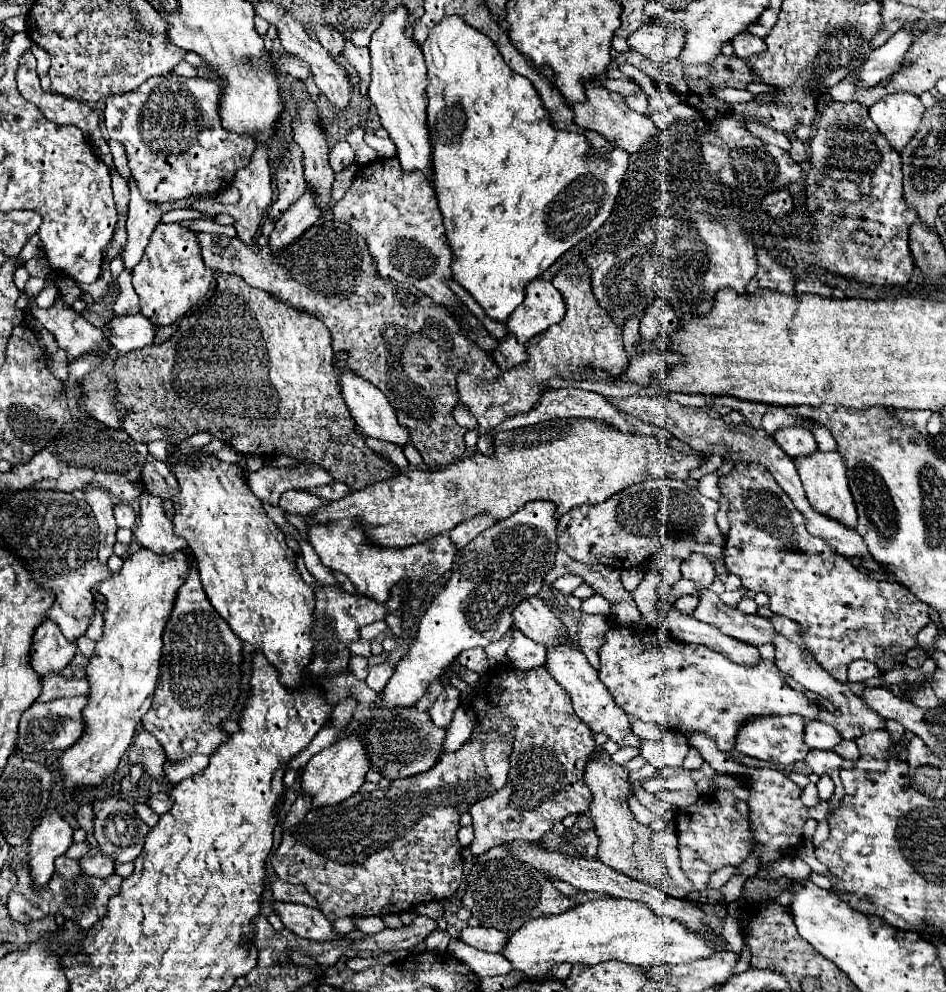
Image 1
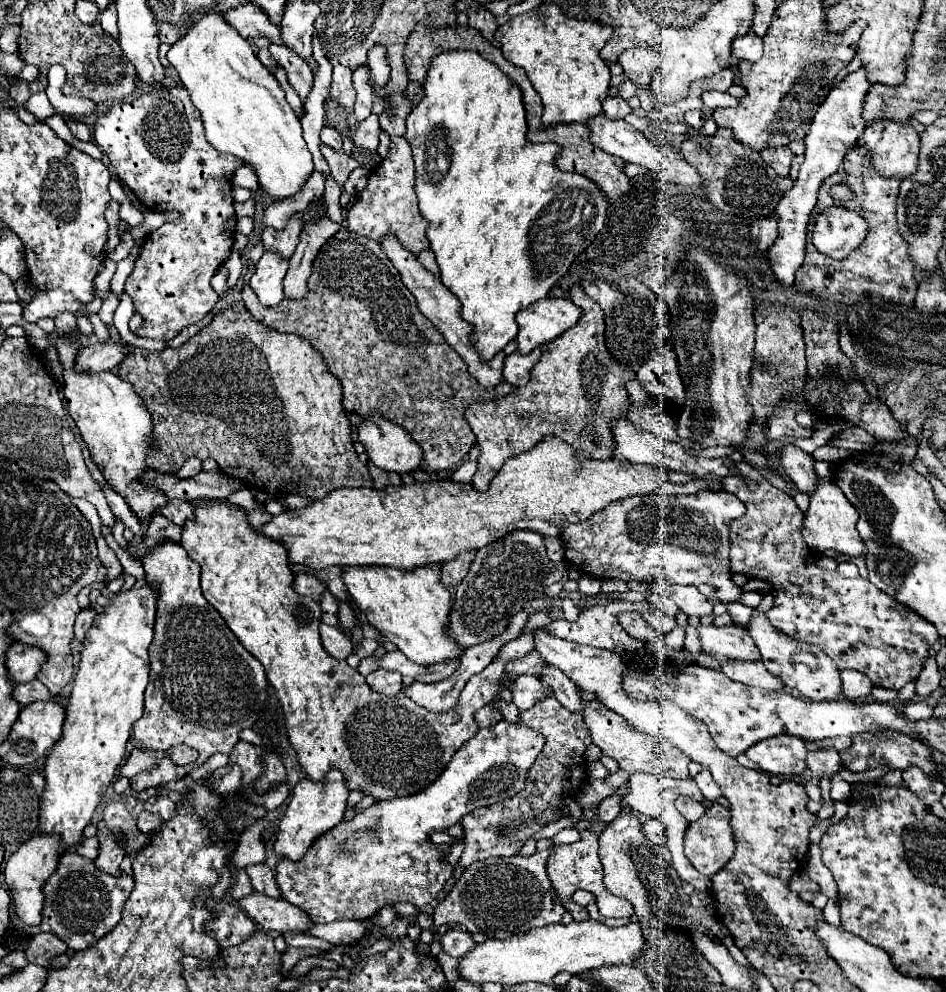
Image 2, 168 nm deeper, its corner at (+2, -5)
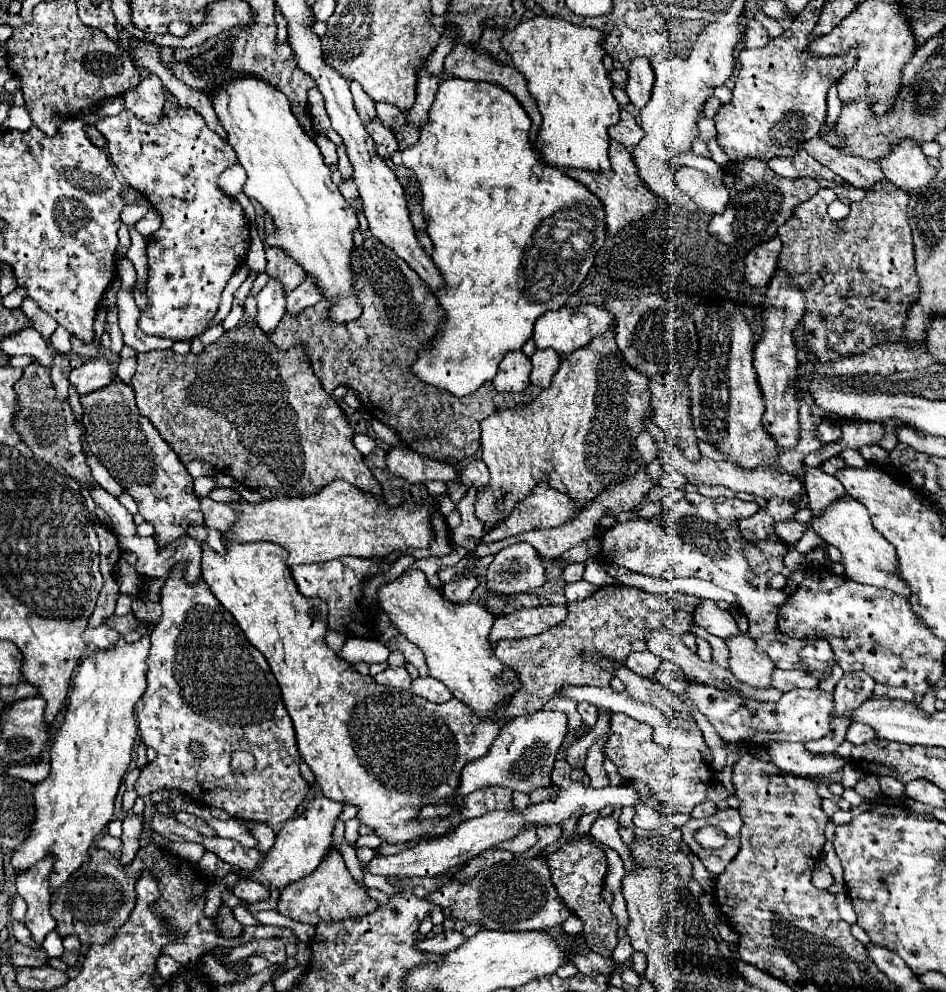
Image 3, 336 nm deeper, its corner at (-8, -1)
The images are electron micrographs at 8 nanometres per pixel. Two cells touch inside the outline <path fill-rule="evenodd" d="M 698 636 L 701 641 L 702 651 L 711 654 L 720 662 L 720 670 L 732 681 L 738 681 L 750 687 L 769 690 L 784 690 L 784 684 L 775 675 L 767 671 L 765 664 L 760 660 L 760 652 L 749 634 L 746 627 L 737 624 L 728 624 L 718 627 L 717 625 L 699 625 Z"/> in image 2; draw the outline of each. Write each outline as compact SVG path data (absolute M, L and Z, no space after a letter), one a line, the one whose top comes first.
M728 624L718 627L717 625L699 625L698 636L701 641L702 651L711 654L716 660L722 659L739 659L755 661L760 660L760 652L749 634L746 627L738 626L737 624Z
M722 659L719 662L720 670L732 681L760 689L785 689L782 681L767 671L762 660Z

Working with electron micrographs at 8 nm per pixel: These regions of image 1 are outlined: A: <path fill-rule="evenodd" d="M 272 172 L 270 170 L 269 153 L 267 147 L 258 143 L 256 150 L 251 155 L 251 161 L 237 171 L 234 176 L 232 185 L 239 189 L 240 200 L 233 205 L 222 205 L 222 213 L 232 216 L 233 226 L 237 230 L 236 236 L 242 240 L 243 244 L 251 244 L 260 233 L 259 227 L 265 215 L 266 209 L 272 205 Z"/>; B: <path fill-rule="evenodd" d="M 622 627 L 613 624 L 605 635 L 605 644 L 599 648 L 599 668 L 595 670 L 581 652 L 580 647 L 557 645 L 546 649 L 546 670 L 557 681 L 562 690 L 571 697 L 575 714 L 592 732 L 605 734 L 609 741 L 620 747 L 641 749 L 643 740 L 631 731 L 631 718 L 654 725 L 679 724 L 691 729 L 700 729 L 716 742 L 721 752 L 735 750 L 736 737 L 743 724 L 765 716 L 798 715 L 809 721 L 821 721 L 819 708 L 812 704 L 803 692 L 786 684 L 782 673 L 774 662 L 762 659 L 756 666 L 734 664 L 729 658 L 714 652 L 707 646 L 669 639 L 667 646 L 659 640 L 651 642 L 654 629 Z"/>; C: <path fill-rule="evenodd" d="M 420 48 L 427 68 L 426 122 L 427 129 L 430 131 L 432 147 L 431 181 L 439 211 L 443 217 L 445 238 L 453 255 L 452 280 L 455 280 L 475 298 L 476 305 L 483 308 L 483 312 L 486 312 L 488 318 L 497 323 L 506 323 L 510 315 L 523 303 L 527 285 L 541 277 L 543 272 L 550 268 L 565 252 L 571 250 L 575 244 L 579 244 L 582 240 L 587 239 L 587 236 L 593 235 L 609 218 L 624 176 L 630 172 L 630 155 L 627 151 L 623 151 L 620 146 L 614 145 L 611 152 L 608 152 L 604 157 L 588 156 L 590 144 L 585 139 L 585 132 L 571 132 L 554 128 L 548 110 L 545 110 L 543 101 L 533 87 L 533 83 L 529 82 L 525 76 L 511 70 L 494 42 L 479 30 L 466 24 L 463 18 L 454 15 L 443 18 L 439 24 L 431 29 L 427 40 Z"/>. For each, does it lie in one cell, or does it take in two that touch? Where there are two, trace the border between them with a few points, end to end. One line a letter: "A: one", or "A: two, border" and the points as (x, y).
A: one
B: two, border (598, 670), (598, 679), (606, 687), (613, 701), (630, 718)
C: one

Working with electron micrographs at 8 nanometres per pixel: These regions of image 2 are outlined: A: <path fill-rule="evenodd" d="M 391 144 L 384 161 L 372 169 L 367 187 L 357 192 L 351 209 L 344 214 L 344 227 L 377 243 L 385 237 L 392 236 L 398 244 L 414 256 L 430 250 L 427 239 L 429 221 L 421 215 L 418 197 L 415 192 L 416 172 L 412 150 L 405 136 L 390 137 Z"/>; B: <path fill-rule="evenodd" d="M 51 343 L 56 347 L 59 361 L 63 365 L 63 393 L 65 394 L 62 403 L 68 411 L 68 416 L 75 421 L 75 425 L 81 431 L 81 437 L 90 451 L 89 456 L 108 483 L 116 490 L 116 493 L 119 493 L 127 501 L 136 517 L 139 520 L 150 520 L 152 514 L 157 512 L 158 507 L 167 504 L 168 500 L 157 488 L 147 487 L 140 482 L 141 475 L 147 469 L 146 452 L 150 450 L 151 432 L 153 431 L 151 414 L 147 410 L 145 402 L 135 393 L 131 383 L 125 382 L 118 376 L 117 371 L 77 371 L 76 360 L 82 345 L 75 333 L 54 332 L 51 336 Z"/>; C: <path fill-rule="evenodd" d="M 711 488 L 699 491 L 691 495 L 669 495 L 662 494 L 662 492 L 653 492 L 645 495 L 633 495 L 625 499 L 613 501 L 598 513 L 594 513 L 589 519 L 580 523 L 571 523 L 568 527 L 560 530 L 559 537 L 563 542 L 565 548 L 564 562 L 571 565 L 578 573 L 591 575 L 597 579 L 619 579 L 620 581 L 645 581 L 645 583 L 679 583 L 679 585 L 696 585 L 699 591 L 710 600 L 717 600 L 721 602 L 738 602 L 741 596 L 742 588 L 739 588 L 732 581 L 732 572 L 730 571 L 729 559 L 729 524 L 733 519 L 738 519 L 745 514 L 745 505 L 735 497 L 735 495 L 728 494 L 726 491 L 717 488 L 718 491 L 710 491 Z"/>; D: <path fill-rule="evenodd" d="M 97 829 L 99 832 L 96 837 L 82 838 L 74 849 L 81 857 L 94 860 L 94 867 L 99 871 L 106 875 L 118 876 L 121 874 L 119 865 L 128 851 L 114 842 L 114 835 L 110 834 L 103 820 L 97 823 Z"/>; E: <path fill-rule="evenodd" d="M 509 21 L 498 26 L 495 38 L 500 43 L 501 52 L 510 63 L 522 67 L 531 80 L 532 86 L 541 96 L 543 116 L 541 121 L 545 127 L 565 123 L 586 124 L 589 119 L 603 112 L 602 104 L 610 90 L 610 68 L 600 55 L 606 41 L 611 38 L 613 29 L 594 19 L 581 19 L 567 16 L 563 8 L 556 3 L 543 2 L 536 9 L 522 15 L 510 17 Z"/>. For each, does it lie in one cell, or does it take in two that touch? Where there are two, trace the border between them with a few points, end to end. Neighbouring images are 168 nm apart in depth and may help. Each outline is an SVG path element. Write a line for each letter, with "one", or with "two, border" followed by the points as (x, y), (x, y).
A: one
B: one
C: one
D: two, border (96, 835), (98, 846), (94, 860)
E: one

